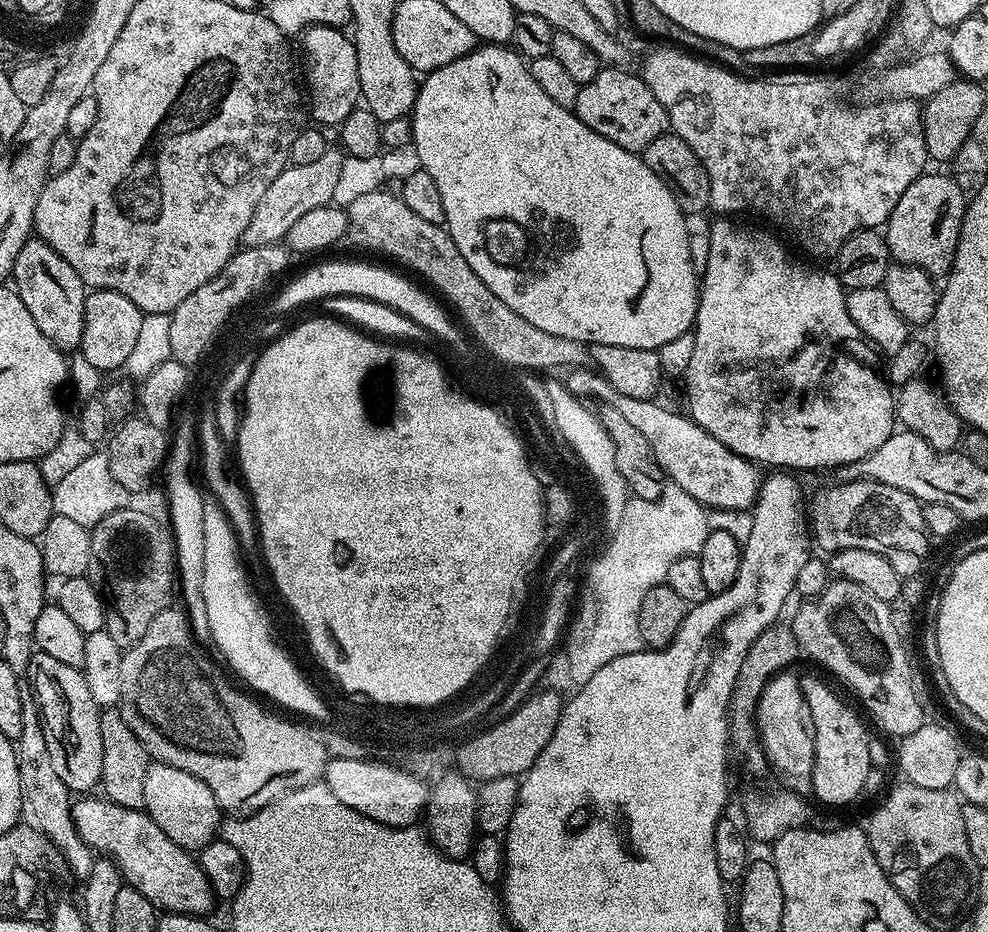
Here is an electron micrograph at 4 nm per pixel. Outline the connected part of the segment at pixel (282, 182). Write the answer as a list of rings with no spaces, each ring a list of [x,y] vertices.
[[[329,146],[318,162],[309,162],[307,166],[292,164],[285,168],[278,178],[274,178],[274,182],[270,182],[270,190],[262,194],[262,202],[258,202],[258,210],[254,210],[254,218],[250,218],[250,226],[246,226],[244,231],[243,243],[250,248],[261,248],[263,244],[283,241],[290,226],[294,226],[302,214],[325,207],[333,199],[345,157],[339,147]]]

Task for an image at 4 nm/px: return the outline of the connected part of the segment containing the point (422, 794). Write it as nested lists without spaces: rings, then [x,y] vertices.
[[[332,758],[327,761],[322,780],[323,783],[327,784],[328,789],[332,791],[334,798],[338,798],[338,802],[366,814],[380,824],[388,824],[391,828],[406,828],[415,825],[417,823],[416,819],[420,816],[420,811],[422,811],[422,816],[425,809],[429,807],[428,788],[418,777],[404,772],[408,770],[403,767],[393,766],[394,768],[391,768],[390,765],[384,763],[377,762],[375,759],[349,760]]]

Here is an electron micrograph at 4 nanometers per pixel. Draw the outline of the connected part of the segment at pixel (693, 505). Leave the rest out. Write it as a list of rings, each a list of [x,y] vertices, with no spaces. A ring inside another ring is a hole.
[[[665,483],[663,493],[656,500],[638,499],[631,497],[625,504],[622,520],[613,538],[600,555],[589,567],[589,585],[592,584],[596,617],[593,618],[588,632],[584,633],[577,644],[570,644],[566,648],[568,672],[573,685],[580,687],[590,680],[602,668],[614,660],[624,657],[628,653],[639,652],[643,649],[638,614],[641,612],[642,599],[649,590],[658,584],[665,583],[670,566],[678,558],[697,555],[702,543],[709,534],[707,524],[708,512],[702,504],[686,494],[678,485]]]

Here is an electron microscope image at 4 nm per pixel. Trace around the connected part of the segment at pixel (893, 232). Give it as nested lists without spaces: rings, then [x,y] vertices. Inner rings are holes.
[[[930,172],[920,175],[917,180],[910,182],[910,186],[906,186],[906,194],[898,198],[894,210],[888,215],[888,255],[897,264],[916,266],[930,277],[944,278],[952,271],[952,263],[958,250],[966,195],[960,189],[959,179],[951,180],[948,176]]]

